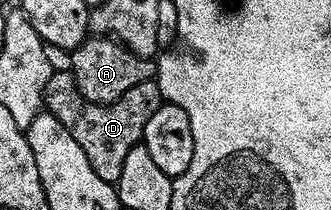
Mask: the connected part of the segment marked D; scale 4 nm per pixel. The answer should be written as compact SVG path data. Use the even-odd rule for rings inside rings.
M53 72L49 82L45 85L43 103L46 111L52 112L77 138L77 146L85 150L85 158L89 158L89 166L97 170L97 178L105 178L105 182L115 184L121 178L121 166L125 162L129 150L141 143L145 122L164 103L163 95L155 80L146 80L133 86L133 90L125 90L119 100L112 104L98 104L89 102L77 90L77 82L72 78L70 72Z

